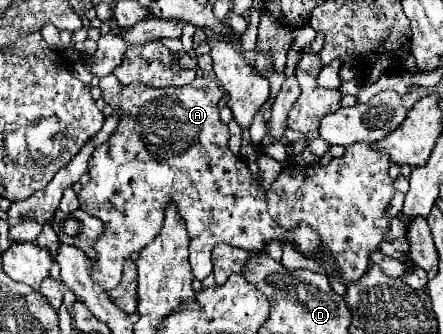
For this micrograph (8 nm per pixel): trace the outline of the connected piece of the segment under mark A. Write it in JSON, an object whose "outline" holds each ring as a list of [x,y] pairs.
{"outline":[[[107,75],[99,81],[99,87],[105,101],[111,107],[119,107],[121,121],[109,141],[93,151],[93,159],[89,161],[91,181],[79,191],[77,197],[79,207],[85,213],[101,219],[107,225],[105,233],[95,243],[95,249],[99,253],[97,275],[93,271],[93,281],[97,281],[105,291],[111,291],[119,285],[123,265],[131,257],[131,253],[141,251],[161,233],[163,213],[171,203],[177,205],[181,217],[187,223],[187,231],[191,237],[191,273],[199,281],[209,275],[211,251],[219,243],[249,249],[253,253],[265,251],[269,239],[287,239],[305,255],[319,247],[319,235],[311,227],[301,225],[297,227],[297,231],[285,231],[267,213],[265,189],[253,179],[247,163],[233,155],[229,149],[229,127],[219,119],[219,99],[223,97],[223,87],[217,85],[217,81],[199,75],[193,83],[183,87],[153,89],[143,83],[121,85],[115,75]]]}

